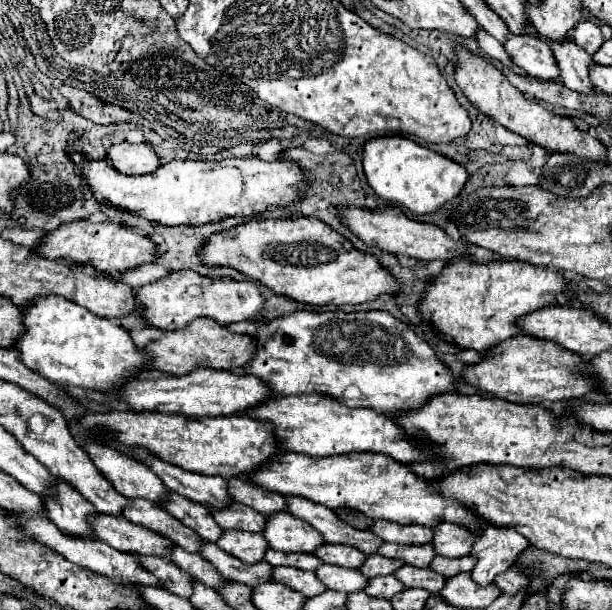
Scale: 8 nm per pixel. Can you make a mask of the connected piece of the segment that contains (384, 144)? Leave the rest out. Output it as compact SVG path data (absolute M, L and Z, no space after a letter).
M403 136L371 138L363 146L363 168L369 186L379 198L405 206L415 214L435 214L443 204L459 196L469 178L463 166Z

